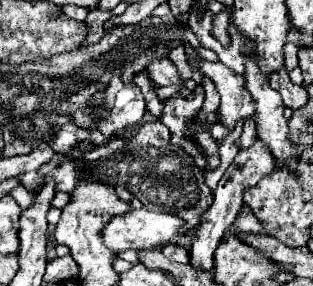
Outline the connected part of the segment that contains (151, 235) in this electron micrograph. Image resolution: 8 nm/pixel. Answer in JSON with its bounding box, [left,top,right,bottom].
[104,208,186,252]

